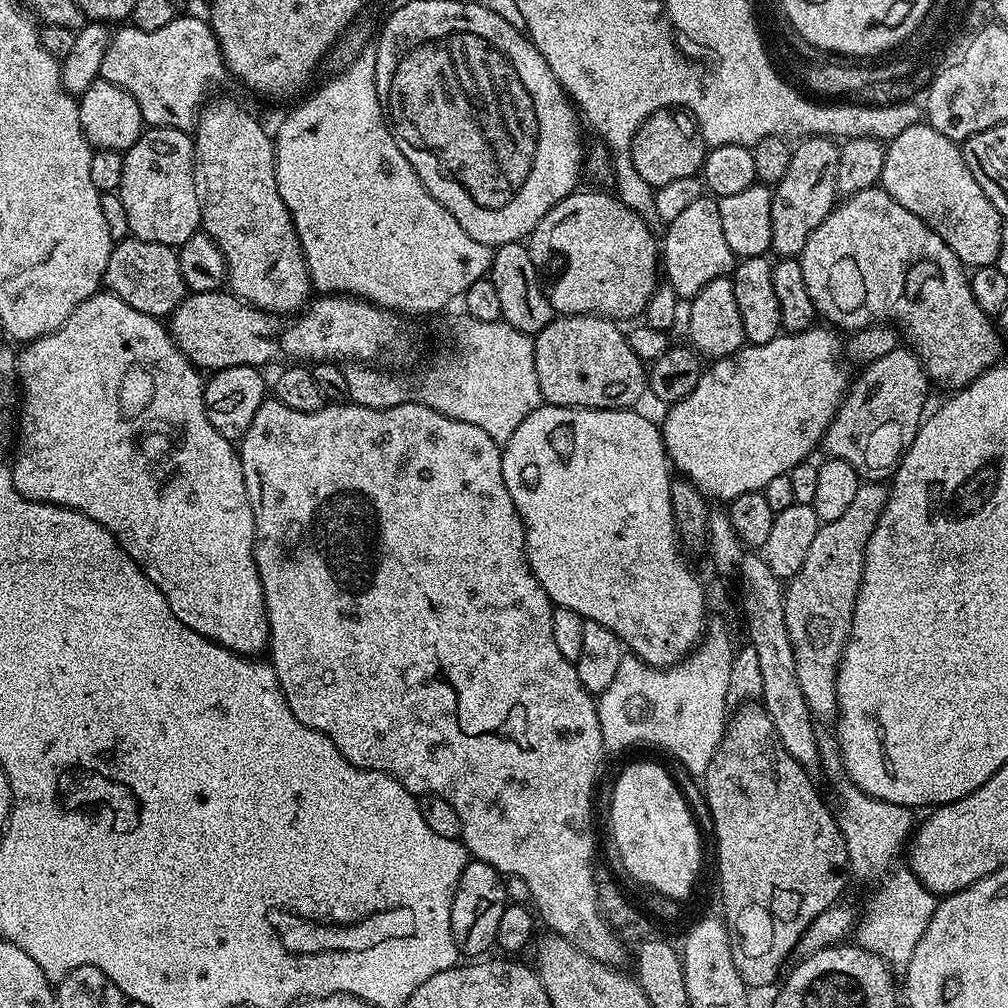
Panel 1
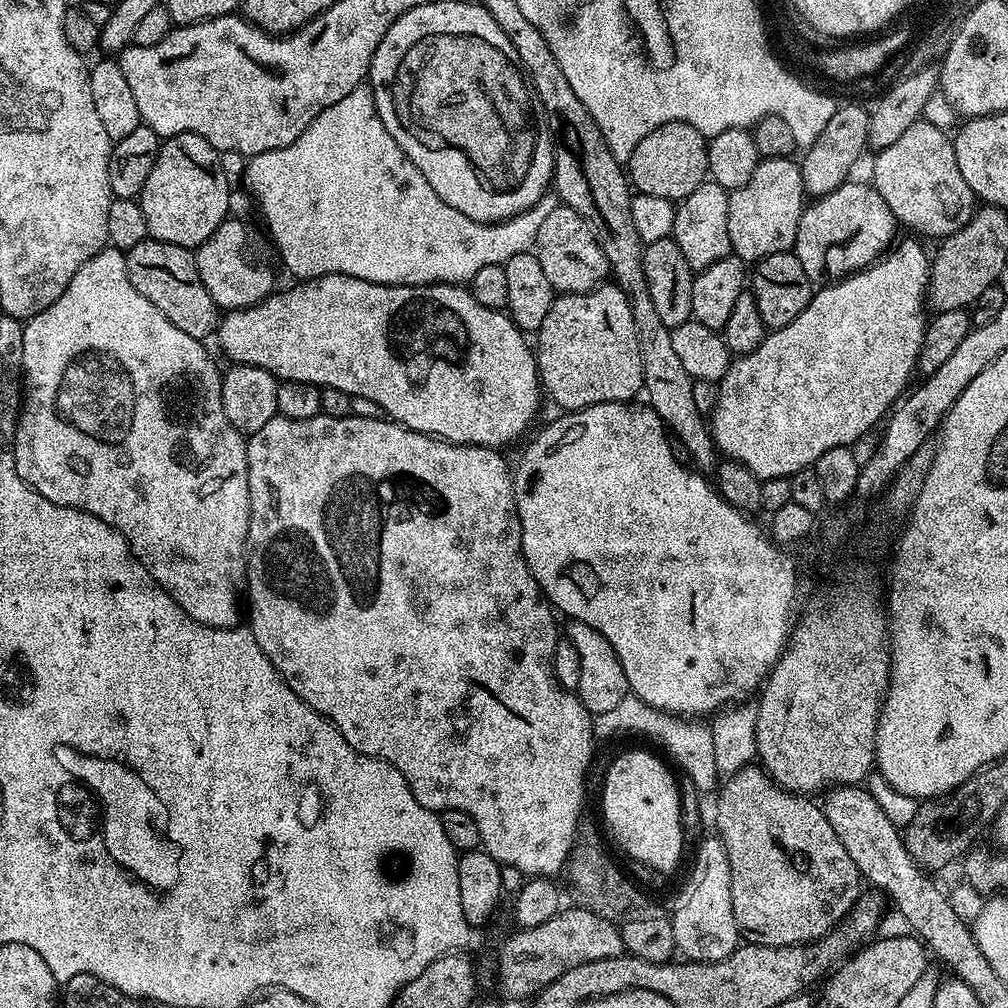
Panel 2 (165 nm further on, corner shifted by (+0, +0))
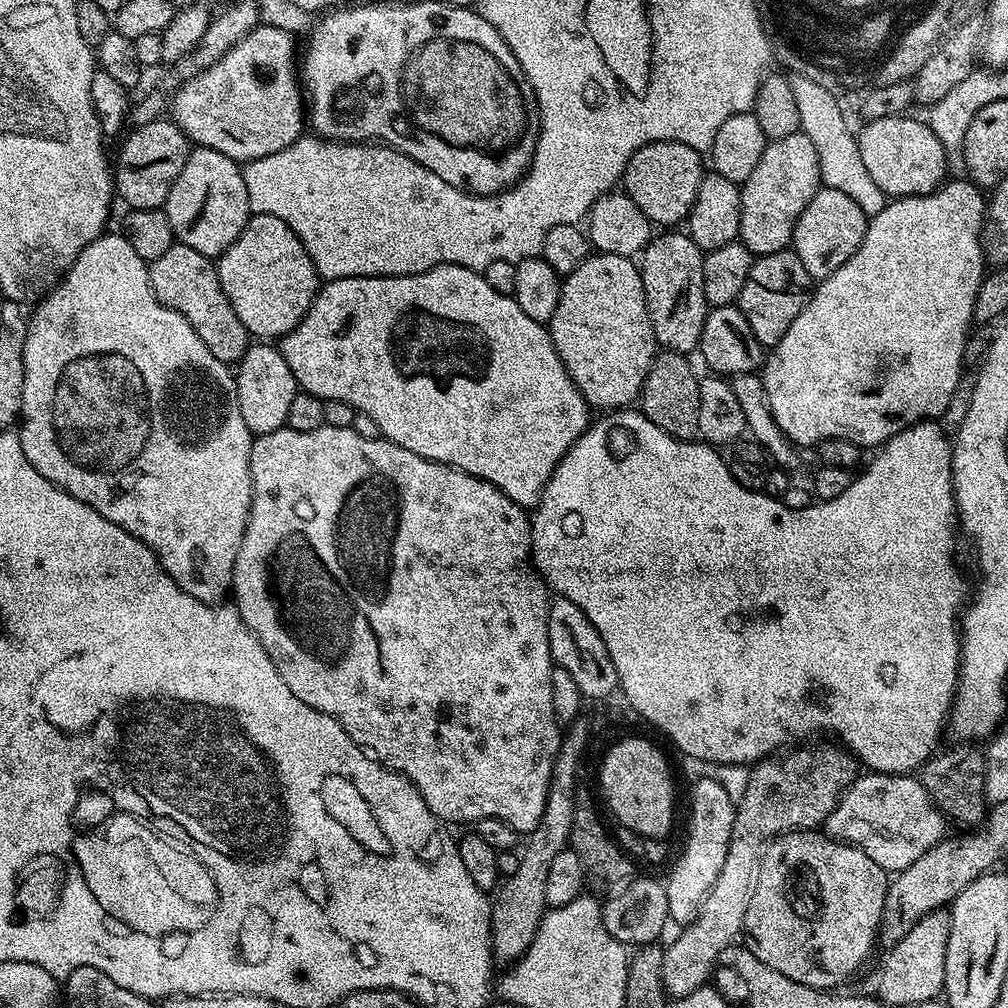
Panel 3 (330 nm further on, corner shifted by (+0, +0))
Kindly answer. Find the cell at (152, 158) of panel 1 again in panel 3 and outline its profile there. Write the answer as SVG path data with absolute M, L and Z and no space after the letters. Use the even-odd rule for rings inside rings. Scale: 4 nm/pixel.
M193 147L186 166L182 166L182 174L178 174L174 186L170 186L162 211L179 243L198 250L203 256L219 258L248 224L250 209L241 165L226 158L226 154L218 154L218 150Z

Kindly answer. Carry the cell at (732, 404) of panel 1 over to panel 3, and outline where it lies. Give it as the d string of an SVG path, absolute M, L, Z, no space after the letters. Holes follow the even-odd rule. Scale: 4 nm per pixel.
M967 178L961 180L949 179L940 185L929 196L902 196L892 198L885 203L884 209L868 221L868 229L864 242L834 274L824 277L815 285L810 302L794 318L794 323L786 334L782 334L782 342L778 342L767 353L762 364L762 379L764 390L768 395L768 405L772 411L774 422L792 439L797 446L815 446L821 440L842 438L861 446L873 444L879 446L898 434L911 424L919 424L922 420L932 420L943 417L950 406L954 394L961 387L960 368L965 367L964 344L968 341L968 333L973 327L972 315L976 309L978 290L986 275L984 245L981 240L982 229L986 219L986 196L977 185Z

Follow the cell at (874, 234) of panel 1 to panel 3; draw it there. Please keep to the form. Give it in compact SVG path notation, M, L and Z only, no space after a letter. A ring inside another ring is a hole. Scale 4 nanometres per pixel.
M822 186L814 194L814 198L810 198L806 210L802 210L794 226L791 251L796 252L798 258L802 258L802 266L806 266L813 281L819 282L824 277L834 274L838 266L842 266L860 249L868 229L869 219L862 206L854 202L854 198L842 194L842 190Z

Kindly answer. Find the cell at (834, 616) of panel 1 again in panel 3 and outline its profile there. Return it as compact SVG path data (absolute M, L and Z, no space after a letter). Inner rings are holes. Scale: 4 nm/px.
M824 744L808 747L812 746L796 746L751 765L746 794L736 804L726 862L722 862L722 870L701 902L696 919L683 925L676 941L667 945L662 982L672 1000L686 998L686 994L705 987L711 981L708 979L712 976L712 963L715 965L720 952L741 935L764 843L786 832L819 829L835 810L842 793L856 780L858 761L851 752L840 746L827 748Z

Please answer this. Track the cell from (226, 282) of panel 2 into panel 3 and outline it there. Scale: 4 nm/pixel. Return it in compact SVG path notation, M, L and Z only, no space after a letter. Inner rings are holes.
M274 214L249 215L242 234L234 238L232 245L215 261L215 266L218 282L222 282L222 290L230 306L234 306L234 314L238 314L242 326L246 326L249 337L264 342L275 341L294 330L322 287L322 278L316 273L314 262L310 262L306 246L302 246L294 230L290 230L282 218L274 218Z

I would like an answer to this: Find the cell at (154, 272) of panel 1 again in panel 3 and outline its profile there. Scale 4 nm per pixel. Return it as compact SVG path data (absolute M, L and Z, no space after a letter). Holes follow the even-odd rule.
M176 242L170 250L166 250L166 254L148 264L148 277L156 297L194 326L194 334L206 342L206 350L210 350L214 358L232 366L244 357L250 343L248 331L246 326L242 326L238 314L234 314L234 306L230 306L222 290L222 282L218 282L215 263L209 257Z

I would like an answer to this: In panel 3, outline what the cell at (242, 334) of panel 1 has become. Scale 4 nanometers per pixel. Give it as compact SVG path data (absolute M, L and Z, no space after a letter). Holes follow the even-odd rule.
M439 264L429 272L419 272L413 276L343 276L337 280L329 280L316 293L302 322L298 322L294 330L282 337L278 347L282 358L286 358L286 366L290 366L297 385L303 391L314 394L323 401L346 402L357 412L374 418L383 439L427 460L437 460L440 464L448 464L474 478L482 478L502 490L502 494L509 496L519 508L525 510L540 503L542 490L554 474L556 464L568 453L570 446L590 423L590 406L582 398L578 386L574 386L566 366L562 366L547 327L527 316L522 311L522 306L518 306L515 296L498 294L498 290L491 288L490 282L486 282L486 278L475 268Z

